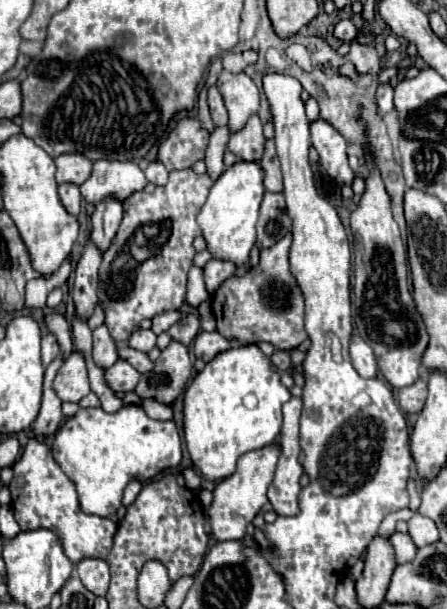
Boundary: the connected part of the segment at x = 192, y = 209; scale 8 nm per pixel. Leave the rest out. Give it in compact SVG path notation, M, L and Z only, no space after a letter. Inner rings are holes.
M180 169L170 171L170 179L166 185L146 185L142 191L132 193L124 201L124 217L120 229L112 239L110 247L102 253L98 285L98 303L106 313L106 327L118 343L128 341L142 319L152 319L160 313L174 311L184 303L188 271L194 265L196 255L192 241L202 233L200 225L196 223L196 217L212 185L214 181L208 175L198 175L194 173L194 169Z

